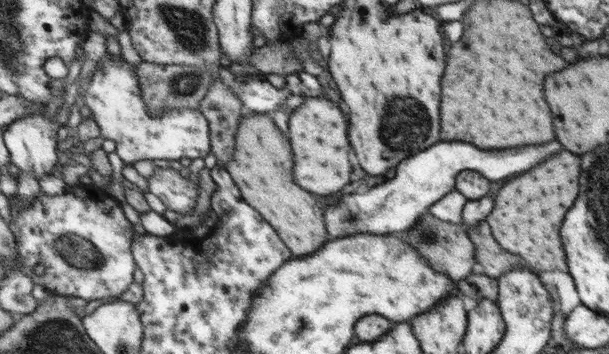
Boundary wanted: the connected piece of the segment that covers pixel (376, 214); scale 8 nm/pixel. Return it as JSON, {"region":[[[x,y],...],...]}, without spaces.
{"region":[[[554,140],[540,146],[522,146],[510,150],[478,150],[464,142],[438,142],[424,152],[409,156],[395,166],[394,177],[370,188],[366,194],[348,194],[336,206],[326,208],[326,232],[332,239],[368,232],[368,234],[398,234],[409,229],[417,218],[427,213],[427,208],[455,188],[455,177],[461,170],[480,172],[484,178],[502,180],[528,170],[530,166],[542,162],[550,154],[556,154],[562,146]]]}

